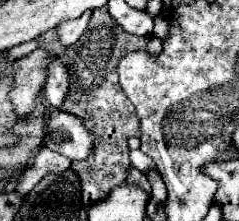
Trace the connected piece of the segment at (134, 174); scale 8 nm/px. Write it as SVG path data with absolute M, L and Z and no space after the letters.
M131 167L131 169L129 169L129 173L127 173L127 183L131 183L131 185L141 185L147 193L151 191L151 189L149 189L151 185L149 185L147 177L145 177L139 169L135 169L135 167Z

